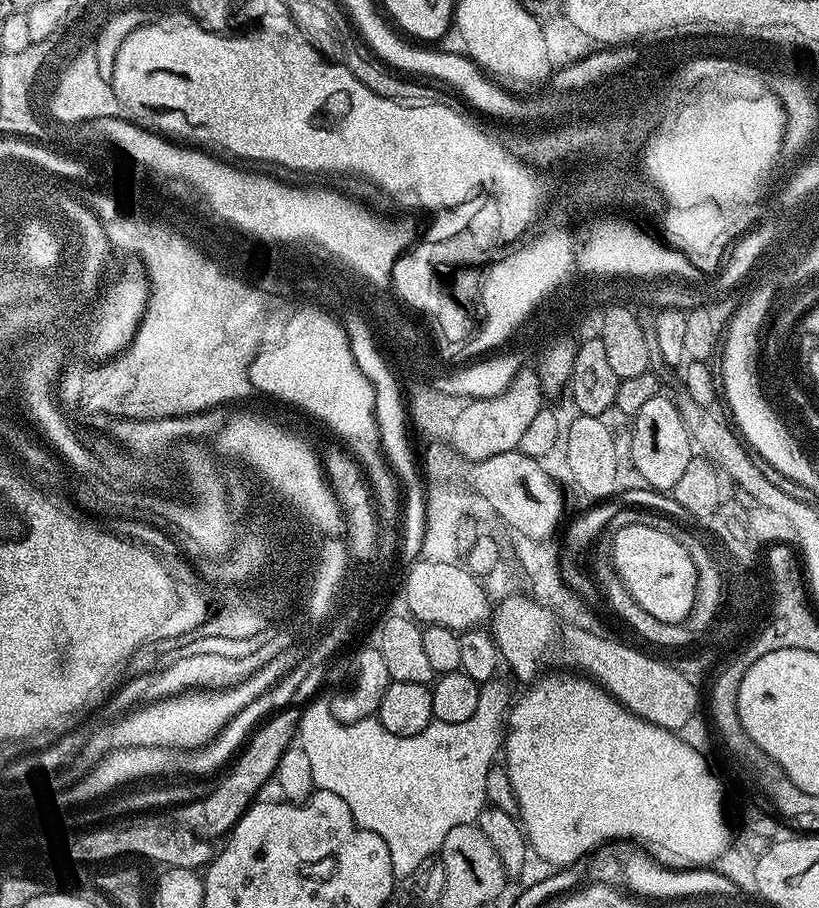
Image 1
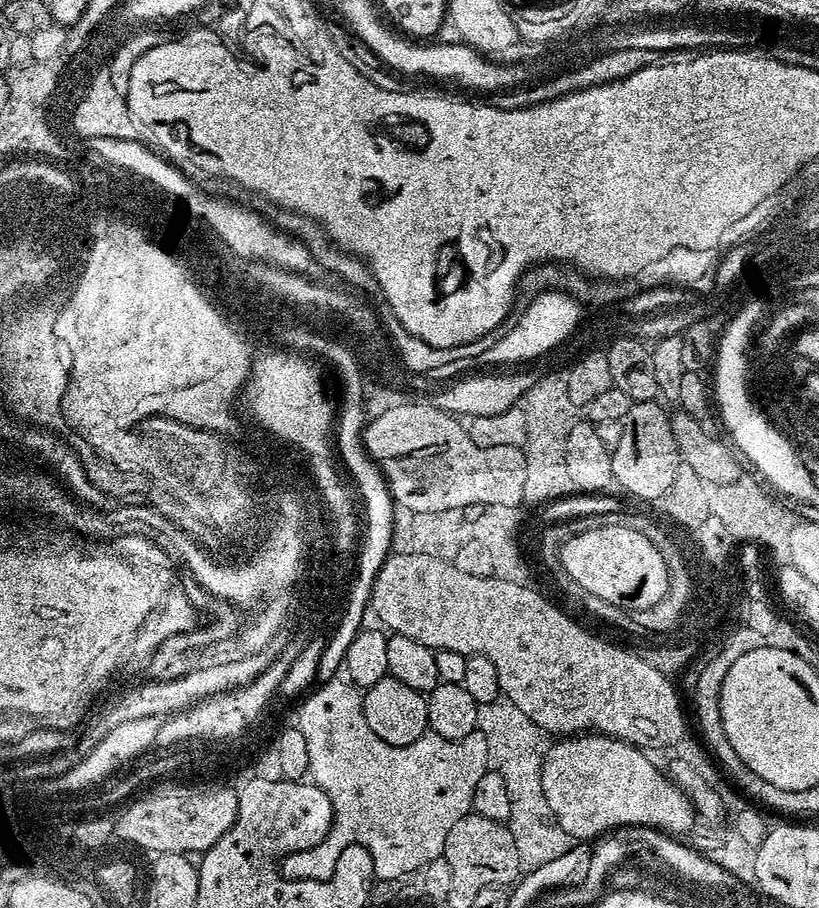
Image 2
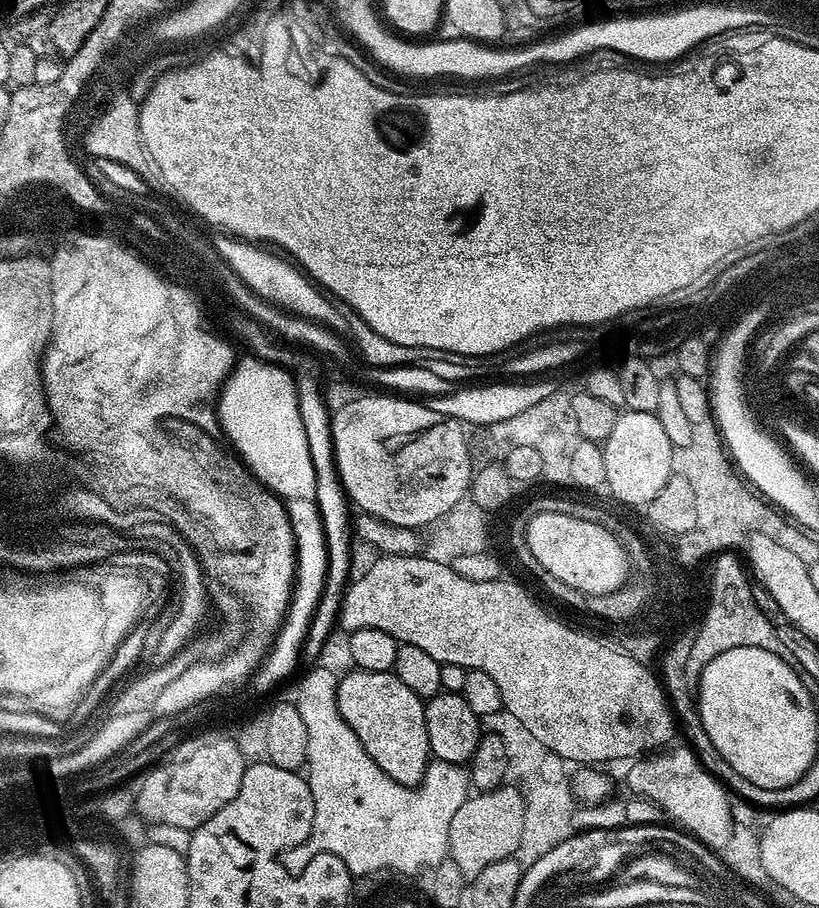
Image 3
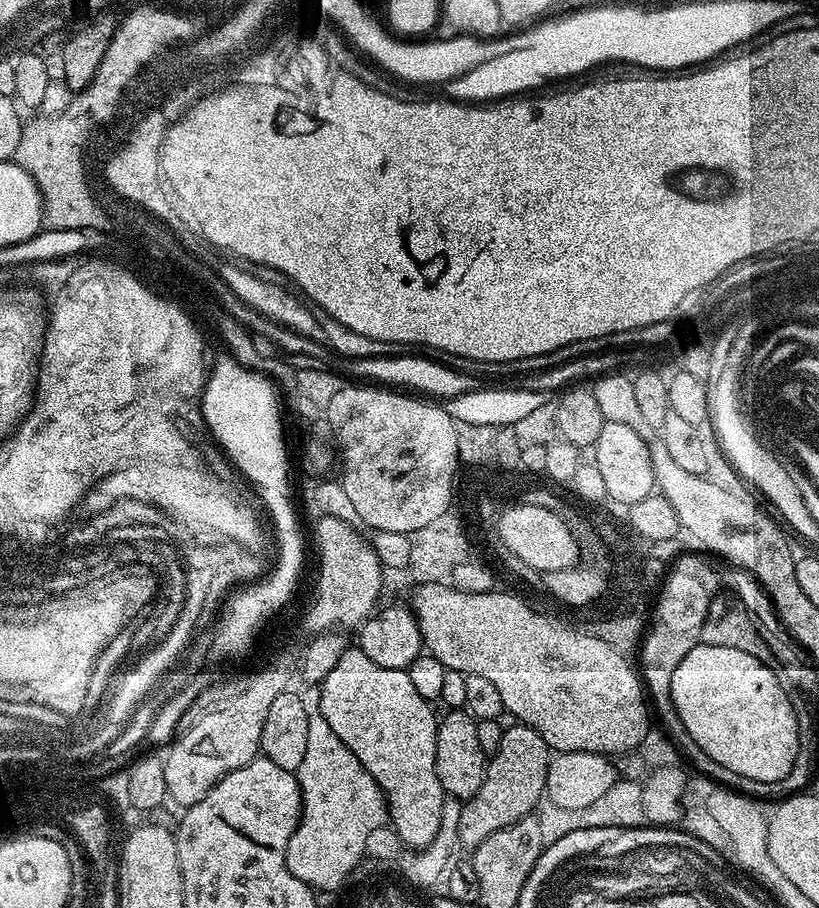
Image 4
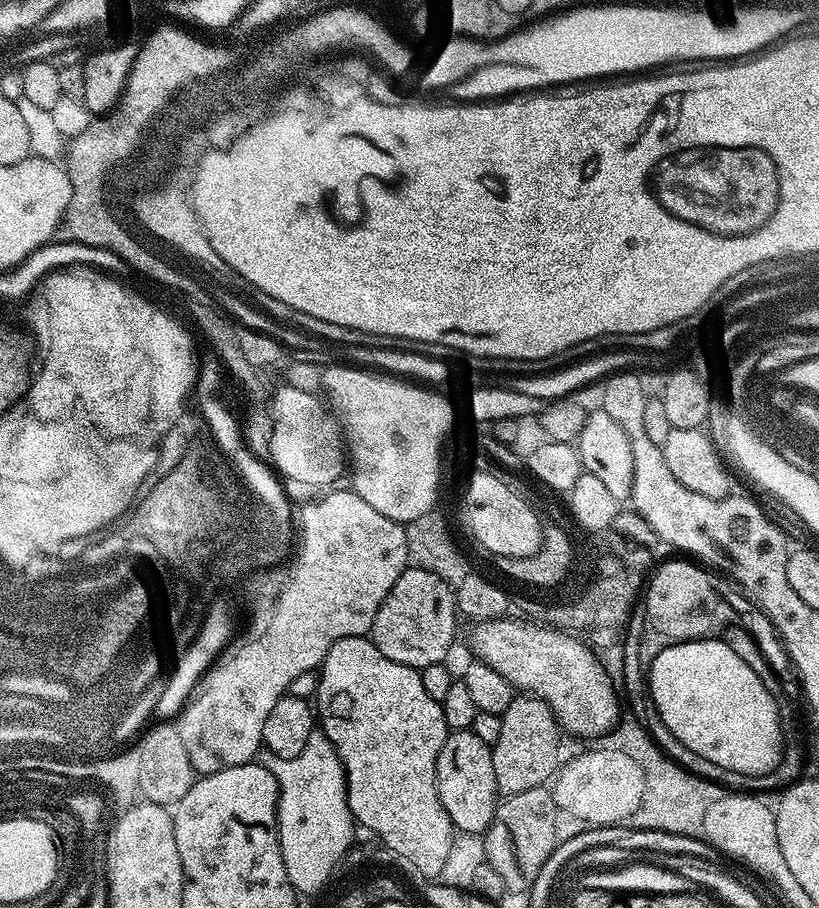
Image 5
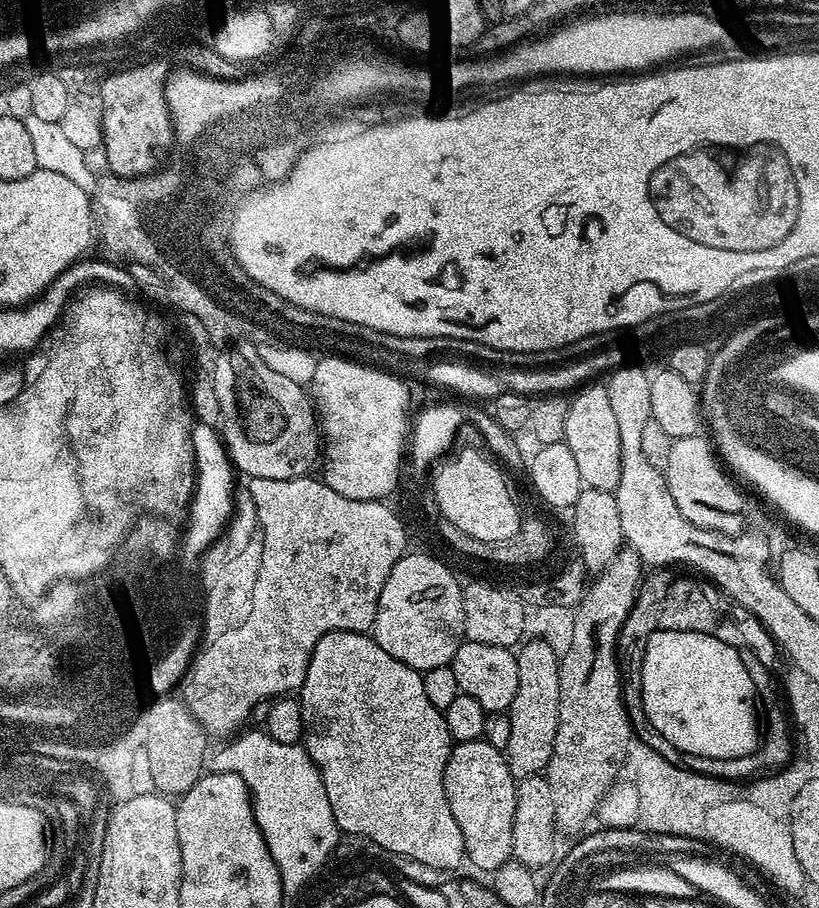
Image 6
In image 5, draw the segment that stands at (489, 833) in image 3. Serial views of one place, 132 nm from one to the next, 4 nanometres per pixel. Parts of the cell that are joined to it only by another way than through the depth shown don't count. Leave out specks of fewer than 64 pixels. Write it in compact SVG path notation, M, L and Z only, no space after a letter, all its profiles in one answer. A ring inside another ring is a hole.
M531 694L513 695L510 706L500 716L502 735L498 742L490 745L494 758L494 774L496 790L501 797L522 794L522 790L530 790L547 785L556 776L562 764L560 758L560 736L562 729L556 723L550 706Z

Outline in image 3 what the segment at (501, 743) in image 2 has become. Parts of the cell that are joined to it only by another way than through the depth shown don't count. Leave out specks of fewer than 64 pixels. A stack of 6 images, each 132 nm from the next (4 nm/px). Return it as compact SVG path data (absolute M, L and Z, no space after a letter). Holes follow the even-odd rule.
M501 709L498 714L481 717L481 729L496 733L505 745L508 773L519 786L524 798L522 842L518 859L520 867L529 868L543 855L550 853L559 843L585 830L585 828L614 829L626 823L626 810L614 800L600 801L597 805L578 805L564 792L566 762L558 754L547 751L530 730L518 722L514 714Z

